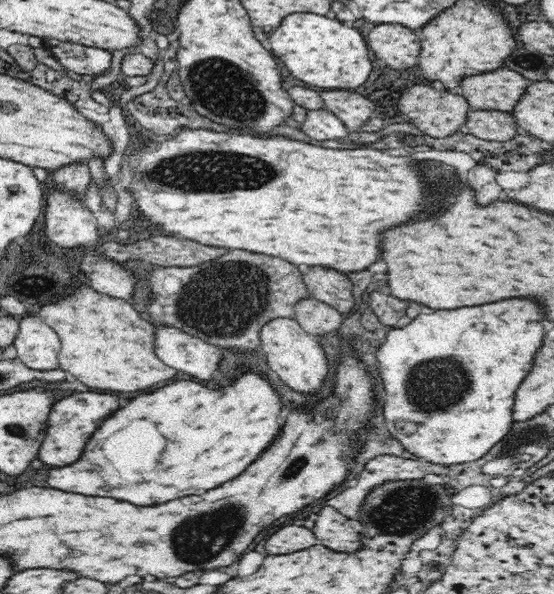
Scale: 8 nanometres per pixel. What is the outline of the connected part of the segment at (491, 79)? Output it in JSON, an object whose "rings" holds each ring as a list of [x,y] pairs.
{"rings":[[[502,66],[462,77],[458,91],[468,101],[470,109],[512,113],[530,83],[522,74]]]}

